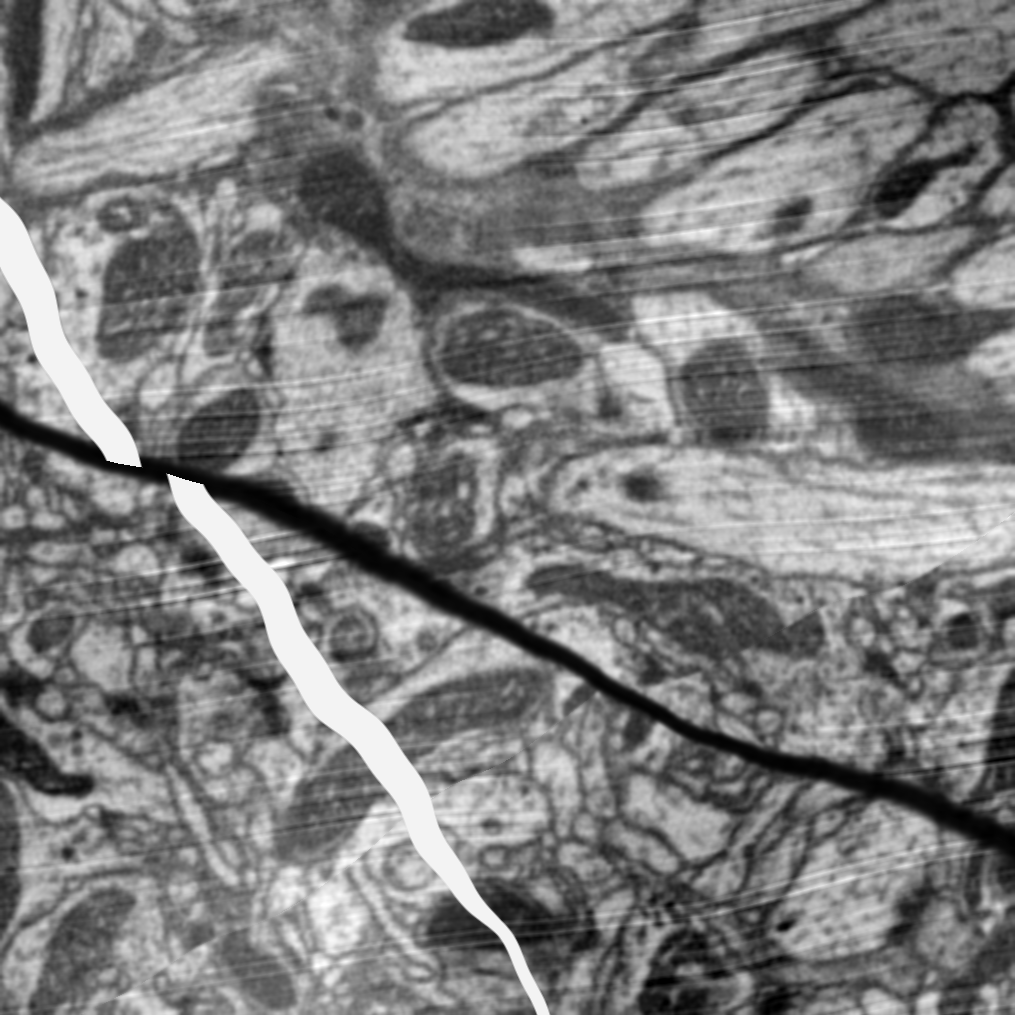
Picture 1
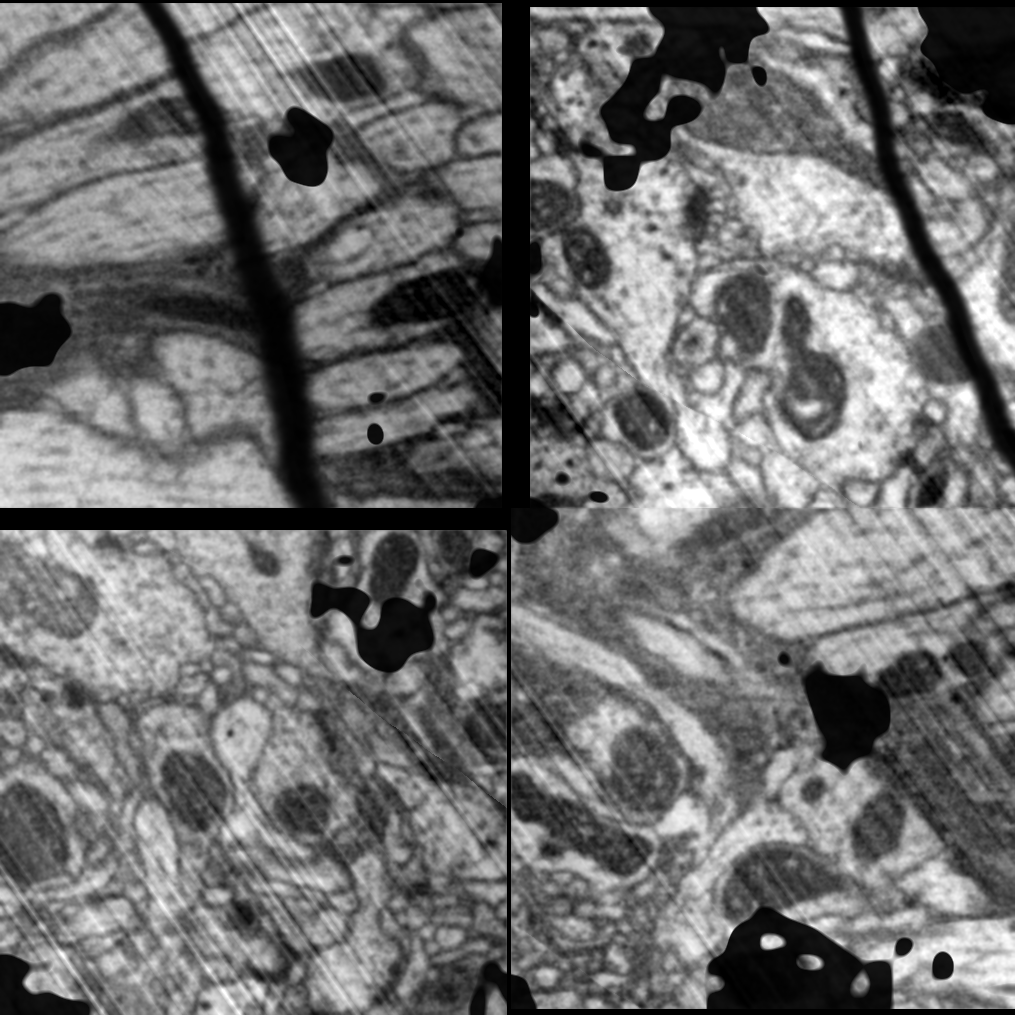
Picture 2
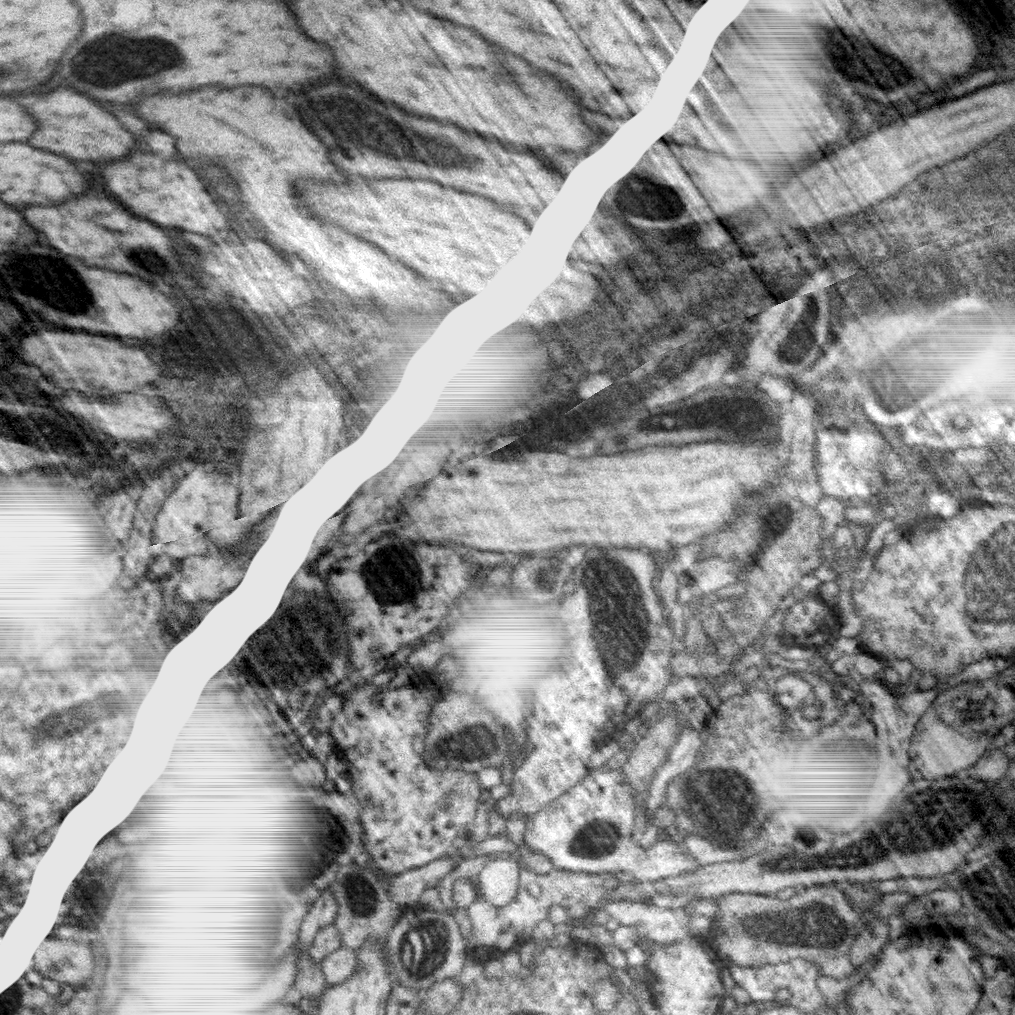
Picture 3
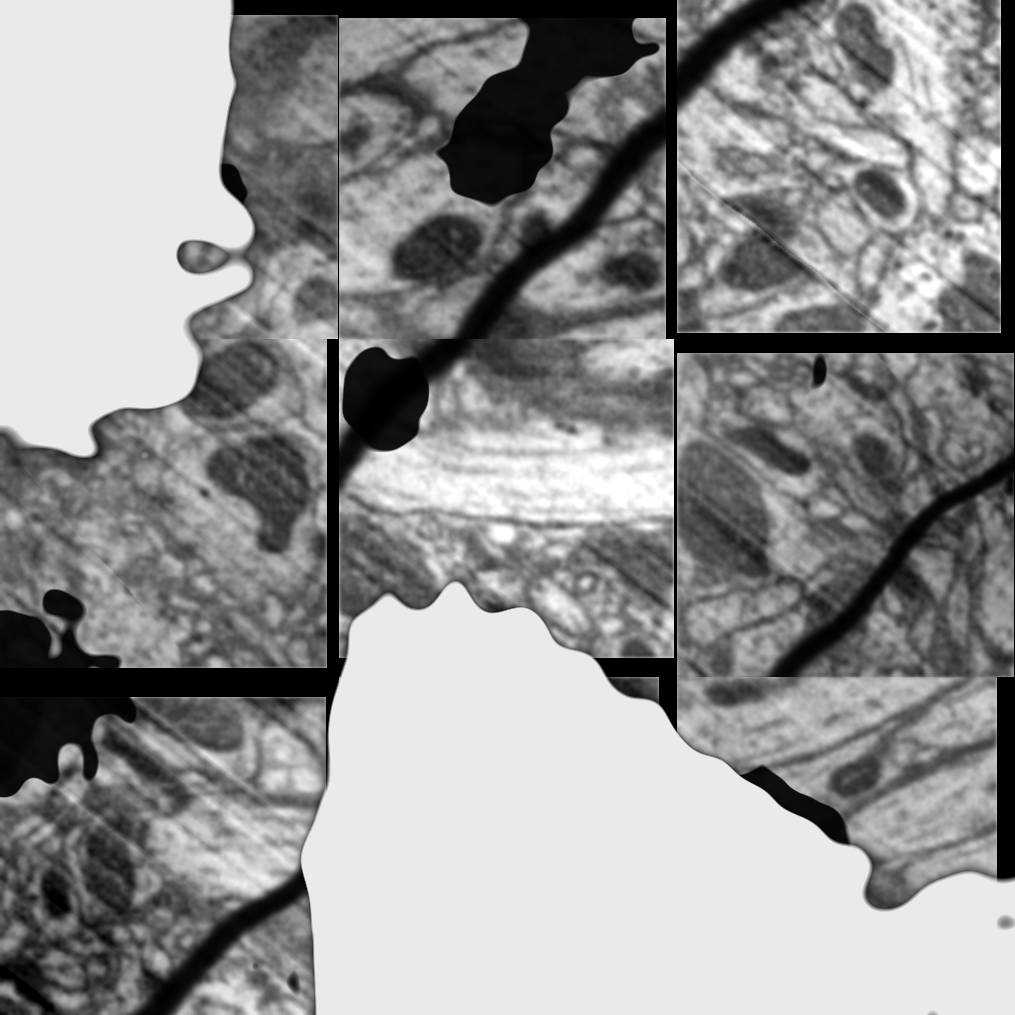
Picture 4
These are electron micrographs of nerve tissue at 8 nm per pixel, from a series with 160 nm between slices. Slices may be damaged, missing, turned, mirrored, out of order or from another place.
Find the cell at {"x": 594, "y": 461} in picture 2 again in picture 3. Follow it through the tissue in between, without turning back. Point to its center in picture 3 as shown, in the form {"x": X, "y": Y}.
{"x": 442, "y": 997}

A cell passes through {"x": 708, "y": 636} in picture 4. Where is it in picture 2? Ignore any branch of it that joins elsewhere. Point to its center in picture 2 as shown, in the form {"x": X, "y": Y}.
{"x": 105, "y": 916}

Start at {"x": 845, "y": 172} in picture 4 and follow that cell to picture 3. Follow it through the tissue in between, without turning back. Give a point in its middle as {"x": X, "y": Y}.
{"x": 425, "y": 948}

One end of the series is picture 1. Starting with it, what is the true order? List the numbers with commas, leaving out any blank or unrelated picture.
1, 4, 2, 3

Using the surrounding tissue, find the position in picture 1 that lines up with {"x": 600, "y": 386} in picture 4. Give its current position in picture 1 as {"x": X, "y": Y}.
{"x": 964, "y": 445}

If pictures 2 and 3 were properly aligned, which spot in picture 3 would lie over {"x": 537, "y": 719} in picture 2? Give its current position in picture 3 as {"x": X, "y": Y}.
{"x": 972, "y": 247}

